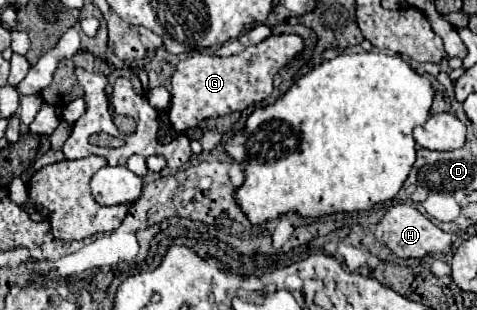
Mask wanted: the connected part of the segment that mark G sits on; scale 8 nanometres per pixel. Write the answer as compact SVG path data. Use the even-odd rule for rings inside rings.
M271 35L265 41L247 47L231 57L215 57L203 53L191 53L179 59L171 77L171 107L169 121L173 129L185 131L197 127L207 117L231 115L245 111L247 107L265 101L273 93L273 77L303 51L303 39L299 35Z

